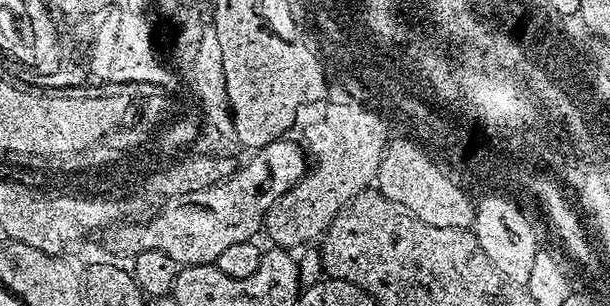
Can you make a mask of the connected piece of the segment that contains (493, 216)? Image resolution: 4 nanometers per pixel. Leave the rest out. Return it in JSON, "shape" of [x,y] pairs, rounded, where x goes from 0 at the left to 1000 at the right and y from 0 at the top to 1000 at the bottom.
{"shape":[[[800,641],[779,670],[780,712],[777,755],[790,817],[803,830],[810,869],[823,882],[831,915],[839,915],[854,935],[864,931],[869,882],[875,882],[875,850],[889,820],[889,797],[879,775],[879,745],[872,719],[839,654],[826,641]]]}

